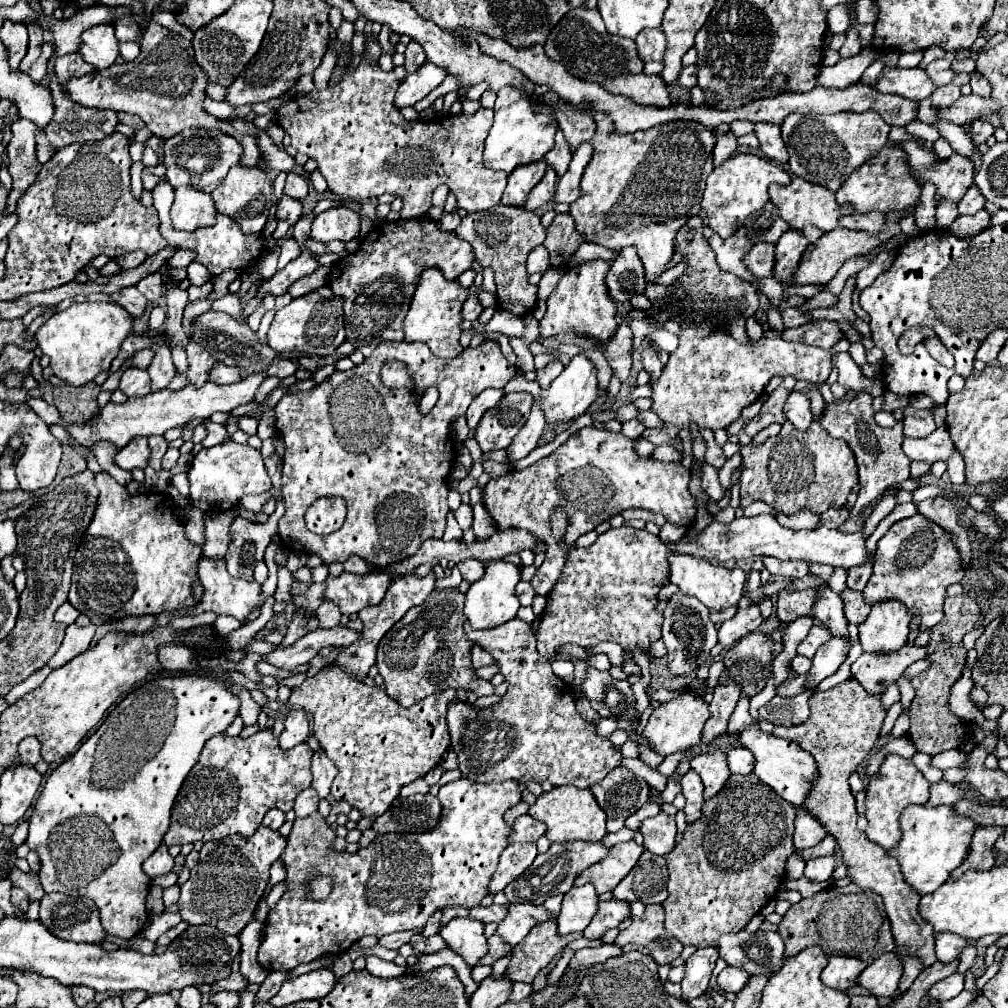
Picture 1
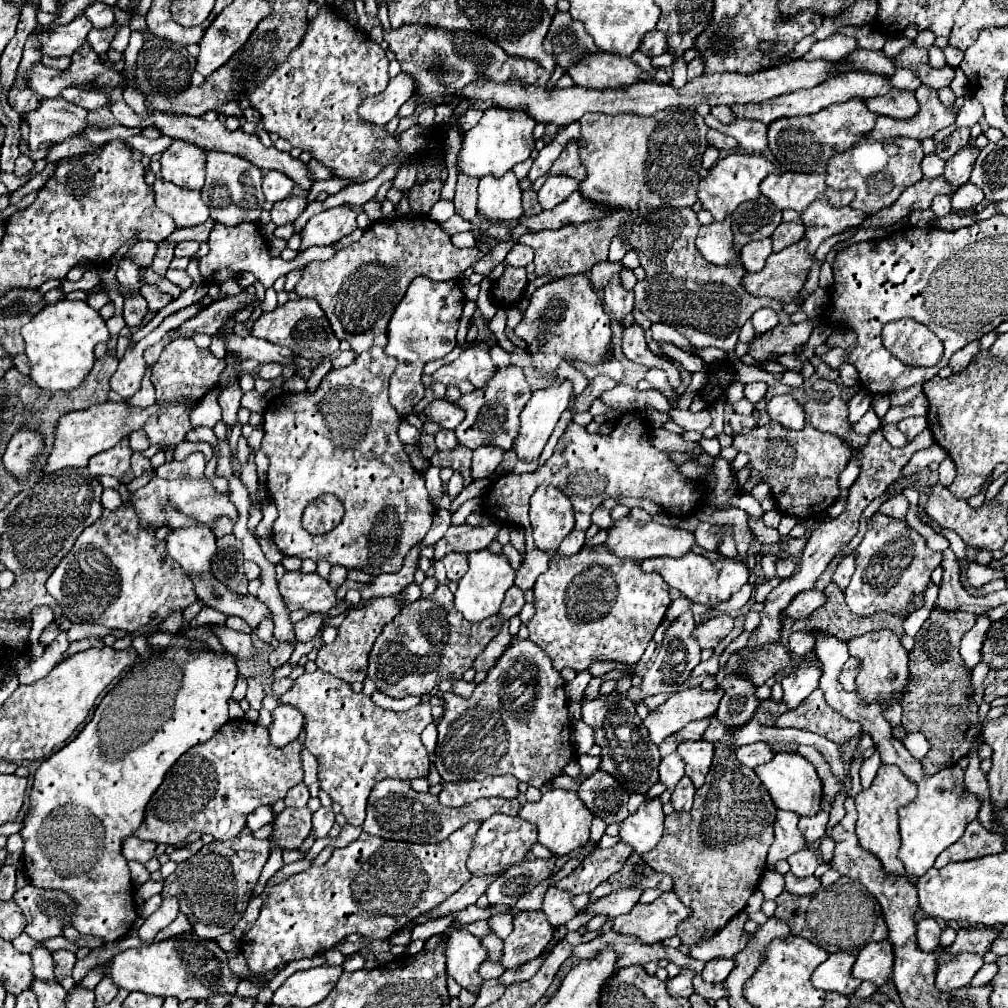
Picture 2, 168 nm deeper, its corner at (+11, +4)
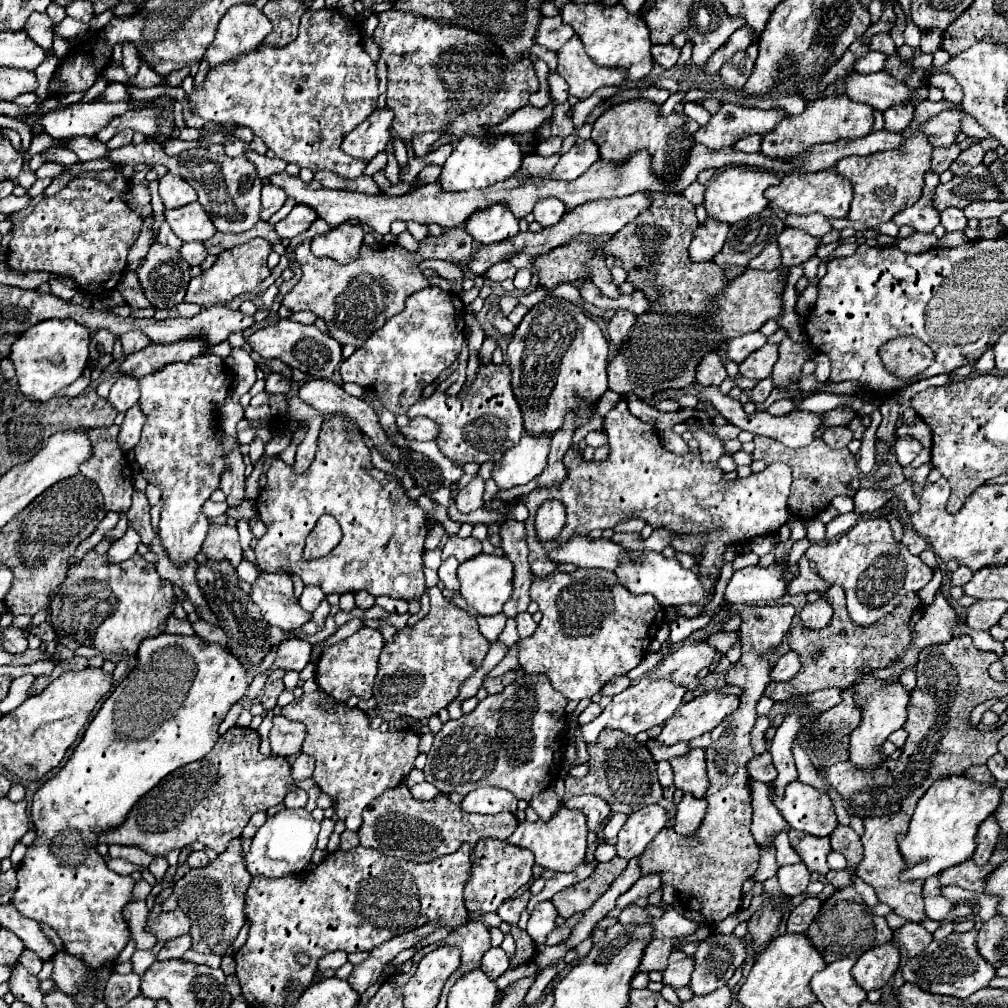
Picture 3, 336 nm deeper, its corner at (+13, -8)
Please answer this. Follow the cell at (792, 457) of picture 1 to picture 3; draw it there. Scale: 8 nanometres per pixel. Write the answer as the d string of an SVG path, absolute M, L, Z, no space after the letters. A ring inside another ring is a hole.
M754 436L754 444L756 444L756 448L752 452L754 460L764 460L766 464L784 462L792 468L794 480L792 480L792 488L790 488L788 508L794 514L794 518L798 518L798 520L816 518L822 510L826 510L830 506L834 496L838 496L838 494L854 496L856 490L860 488L860 476L858 476L860 472L858 472L856 458L846 448L832 450L820 438L814 438L810 446L798 448L798 450L792 450L768 436Z

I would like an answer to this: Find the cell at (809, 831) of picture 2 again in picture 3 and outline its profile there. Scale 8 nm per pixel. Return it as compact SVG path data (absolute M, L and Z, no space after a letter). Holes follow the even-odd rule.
M790 830L788 836L790 836L792 848L798 852L798 856L808 866L808 870L818 872L818 874L830 872L830 868L826 864L826 854L832 850L828 836L818 838L818 836L798 832L798 830Z

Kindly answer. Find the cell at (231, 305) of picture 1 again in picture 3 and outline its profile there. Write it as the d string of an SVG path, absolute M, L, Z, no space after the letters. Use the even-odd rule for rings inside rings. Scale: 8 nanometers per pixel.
M118 374L118 380L114 382L114 386L110 388L108 394L108 402L118 410L118 412L126 412L128 408L132 408L140 398L140 390L138 390L138 380L134 376L128 374Z

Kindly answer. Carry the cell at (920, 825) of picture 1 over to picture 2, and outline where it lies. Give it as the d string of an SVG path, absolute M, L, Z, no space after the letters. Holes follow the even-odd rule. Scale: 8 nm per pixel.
M958 764L944 768L934 776L924 778L918 784L916 800L898 810L900 836L902 836L898 858L904 864L906 874L922 876L928 868L932 868L938 854L944 852L948 846L952 846L956 840L960 840L966 826L978 816L980 806L982 800L966 790L964 770Z

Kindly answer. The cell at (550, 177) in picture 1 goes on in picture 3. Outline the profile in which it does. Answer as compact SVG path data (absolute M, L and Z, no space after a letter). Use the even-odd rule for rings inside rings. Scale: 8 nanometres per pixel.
M578 138L576 144L560 156L558 164L548 176L540 176L544 180L574 180L584 174L598 160L598 146L592 140Z

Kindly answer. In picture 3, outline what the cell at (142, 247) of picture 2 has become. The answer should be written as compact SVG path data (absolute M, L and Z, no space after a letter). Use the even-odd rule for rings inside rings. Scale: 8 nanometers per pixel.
M152 244L136 274L154 308L172 308L184 300L190 274L188 262L162 244Z

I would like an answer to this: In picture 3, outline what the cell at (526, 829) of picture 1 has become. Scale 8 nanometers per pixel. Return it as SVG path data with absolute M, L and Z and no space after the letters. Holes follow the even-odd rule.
M484 838L474 846L474 862L464 886L464 900L470 912L496 912L496 908L532 880L534 856L526 848L516 848L506 840Z

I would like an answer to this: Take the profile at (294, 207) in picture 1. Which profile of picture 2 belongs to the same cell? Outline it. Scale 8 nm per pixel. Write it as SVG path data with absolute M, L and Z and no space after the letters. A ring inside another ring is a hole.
M288 196L286 200L276 202L274 208L270 210L270 214L272 214L272 222L274 222L276 226L292 224L292 222L304 212L306 206L308 206L306 198L300 198L300 196Z

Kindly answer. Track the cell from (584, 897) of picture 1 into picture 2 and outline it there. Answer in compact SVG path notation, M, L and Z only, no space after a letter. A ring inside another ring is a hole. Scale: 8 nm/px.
M550 886L548 892L544 894L544 904L542 904L542 912L546 914L548 922L558 928L562 924L566 924L570 918L574 918L578 914L578 910L572 906L570 902L570 894L558 890L556 886Z

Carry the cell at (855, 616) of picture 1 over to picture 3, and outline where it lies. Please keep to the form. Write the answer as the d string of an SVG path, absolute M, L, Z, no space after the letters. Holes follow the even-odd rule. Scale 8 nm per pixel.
M830 586L828 592L822 596L832 608L838 607L838 612L833 613L829 625L822 630L812 630L812 642L808 644L808 652L804 652L804 664L800 672L788 680L788 682L770 682L766 688L766 696L770 696L776 702L788 700L792 696L806 696L816 690L824 688L850 688L856 672L862 666L872 666L872 668L886 668L896 664L904 652L908 652L908 644L912 642L912 628L922 616L922 602L916 592L908 592L904 596L902 604L894 608L890 616L884 620L878 620L870 628L860 628L852 624L848 610L846 610L846 598L844 590L840 586ZM837 616L837 617L834 617ZM833 620L838 620L838 626Z

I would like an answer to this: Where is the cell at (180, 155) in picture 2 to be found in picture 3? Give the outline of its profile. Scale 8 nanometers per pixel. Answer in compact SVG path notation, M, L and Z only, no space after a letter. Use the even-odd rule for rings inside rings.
M166 172L160 180L160 196L164 200L166 208L178 208L186 206L196 200L196 192L188 182L180 176L172 176L172 172Z

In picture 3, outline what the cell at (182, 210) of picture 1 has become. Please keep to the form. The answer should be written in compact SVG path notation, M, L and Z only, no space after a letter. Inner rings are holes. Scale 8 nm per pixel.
M198 202L166 210L166 222L182 242L204 242L216 232L212 220Z

